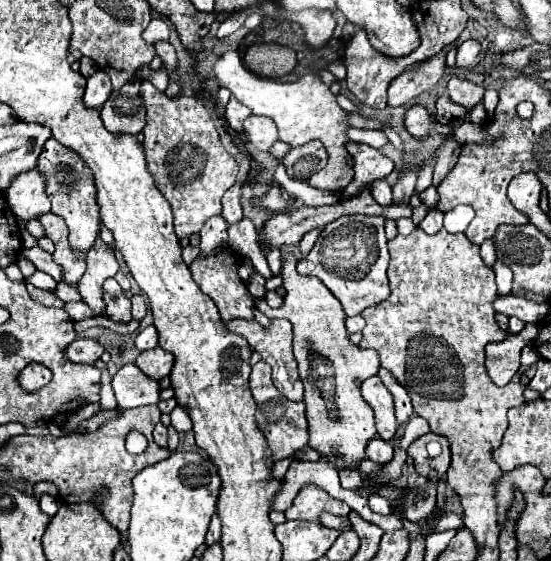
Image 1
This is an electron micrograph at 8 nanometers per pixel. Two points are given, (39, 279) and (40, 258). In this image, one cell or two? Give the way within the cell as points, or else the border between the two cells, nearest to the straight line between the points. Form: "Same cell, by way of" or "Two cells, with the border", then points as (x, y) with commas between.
Two cells, with the border (36, 270), (46, 272), (47, 274), (49, 274), (49, 276), (52, 276), (59, 284)

